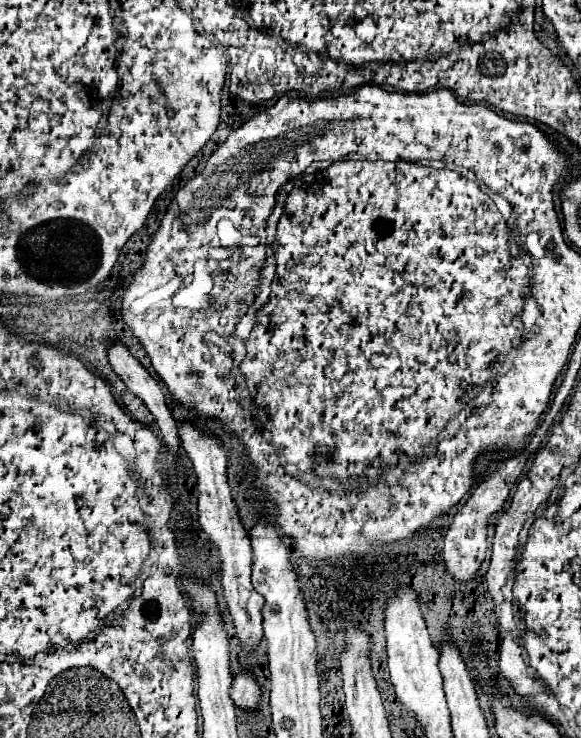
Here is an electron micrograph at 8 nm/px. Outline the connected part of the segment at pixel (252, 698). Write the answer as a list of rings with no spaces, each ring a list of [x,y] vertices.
[[[236,675],[232,681],[232,699],[236,707],[256,707],[260,701],[260,687],[252,675]]]

